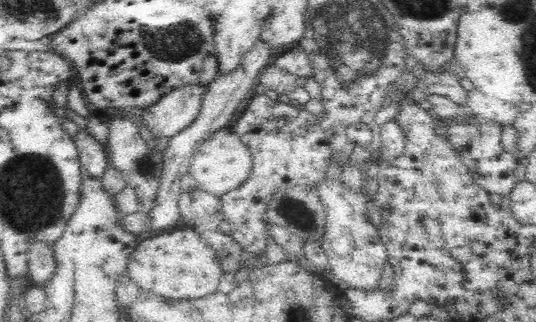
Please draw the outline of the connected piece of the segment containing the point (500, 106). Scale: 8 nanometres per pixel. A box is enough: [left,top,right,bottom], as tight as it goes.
[466,86,519,125]

